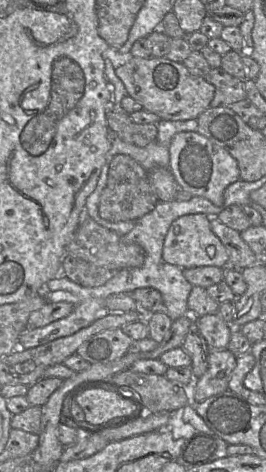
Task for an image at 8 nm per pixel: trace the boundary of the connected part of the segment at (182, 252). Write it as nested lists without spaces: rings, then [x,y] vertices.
[[[190,214],[177,218],[165,237],[162,249],[163,259],[181,269],[229,266],[229,254],[220,239],[213,233],[210,220],[211,218],[205,214]]]

